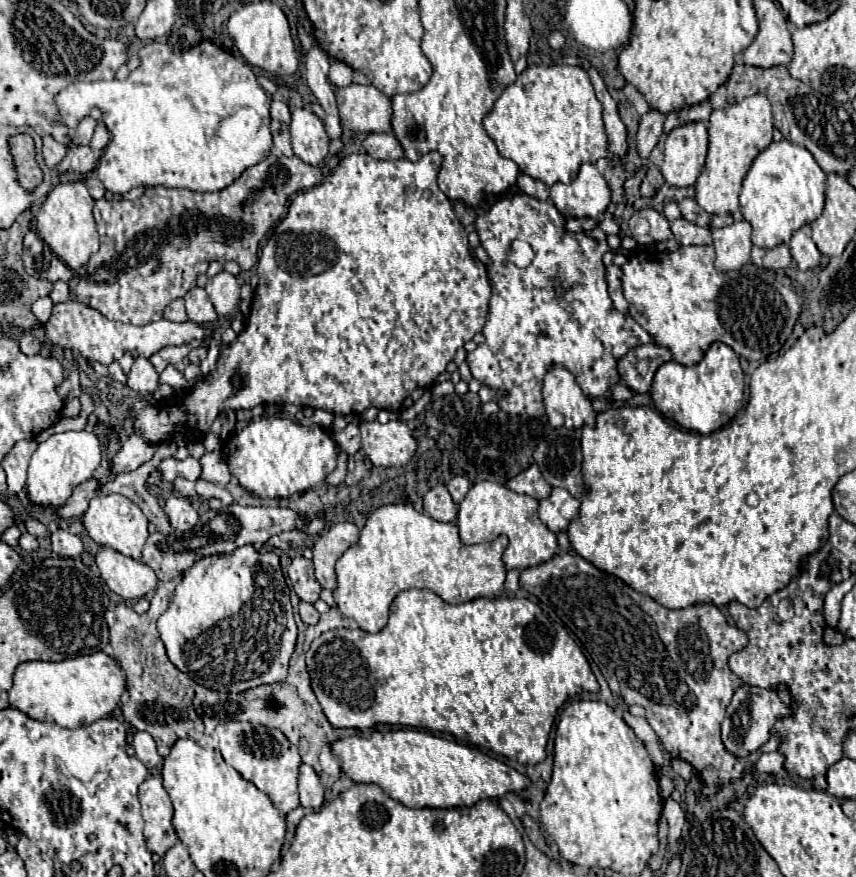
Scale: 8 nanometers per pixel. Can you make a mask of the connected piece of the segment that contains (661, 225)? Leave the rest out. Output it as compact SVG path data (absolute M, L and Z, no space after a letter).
M642 209L636 215L630 217L628 221L628 231L630 235L634 235L634 239L640 245L648 245L648 243L658 243L658 241L668 241L672 239L672 231L670 231L670 223L668 219L654 211L654 209Z

